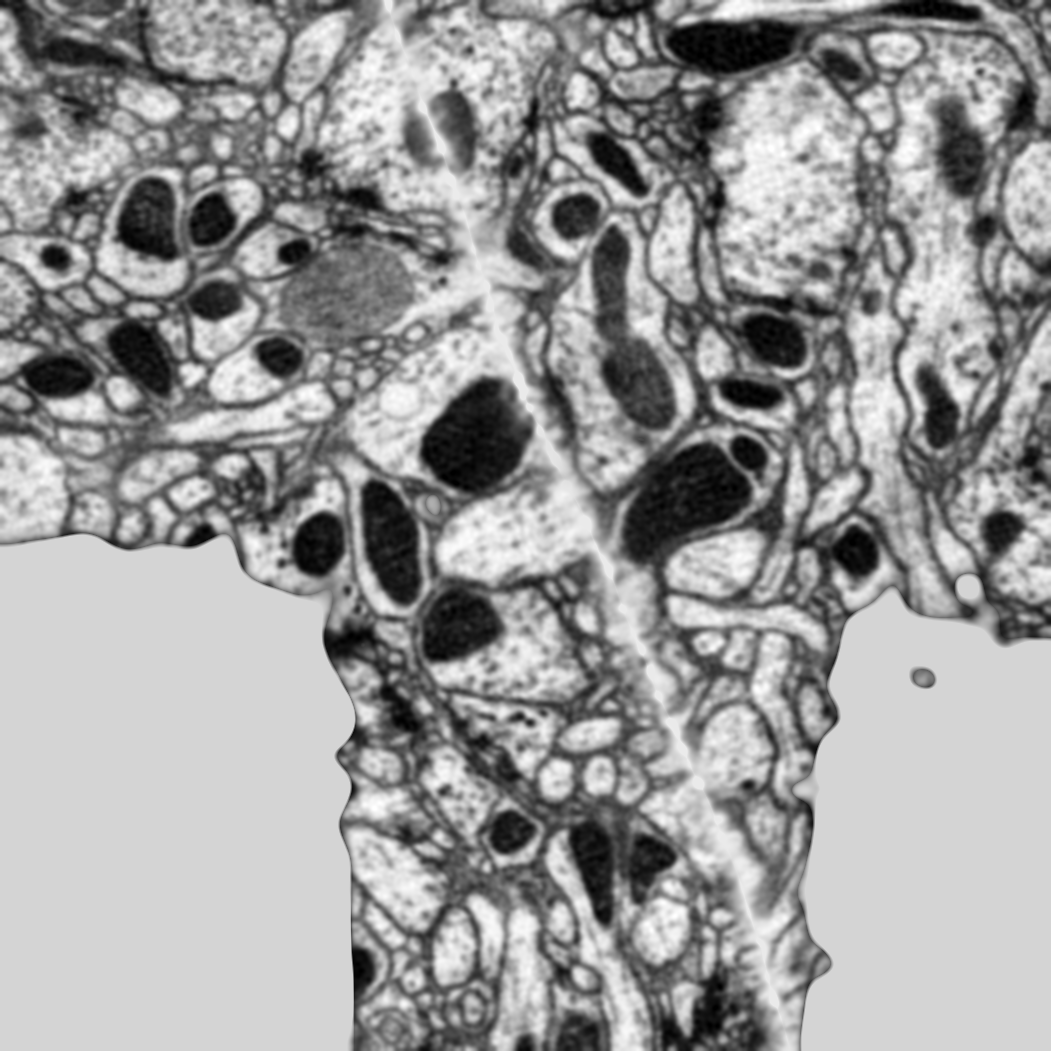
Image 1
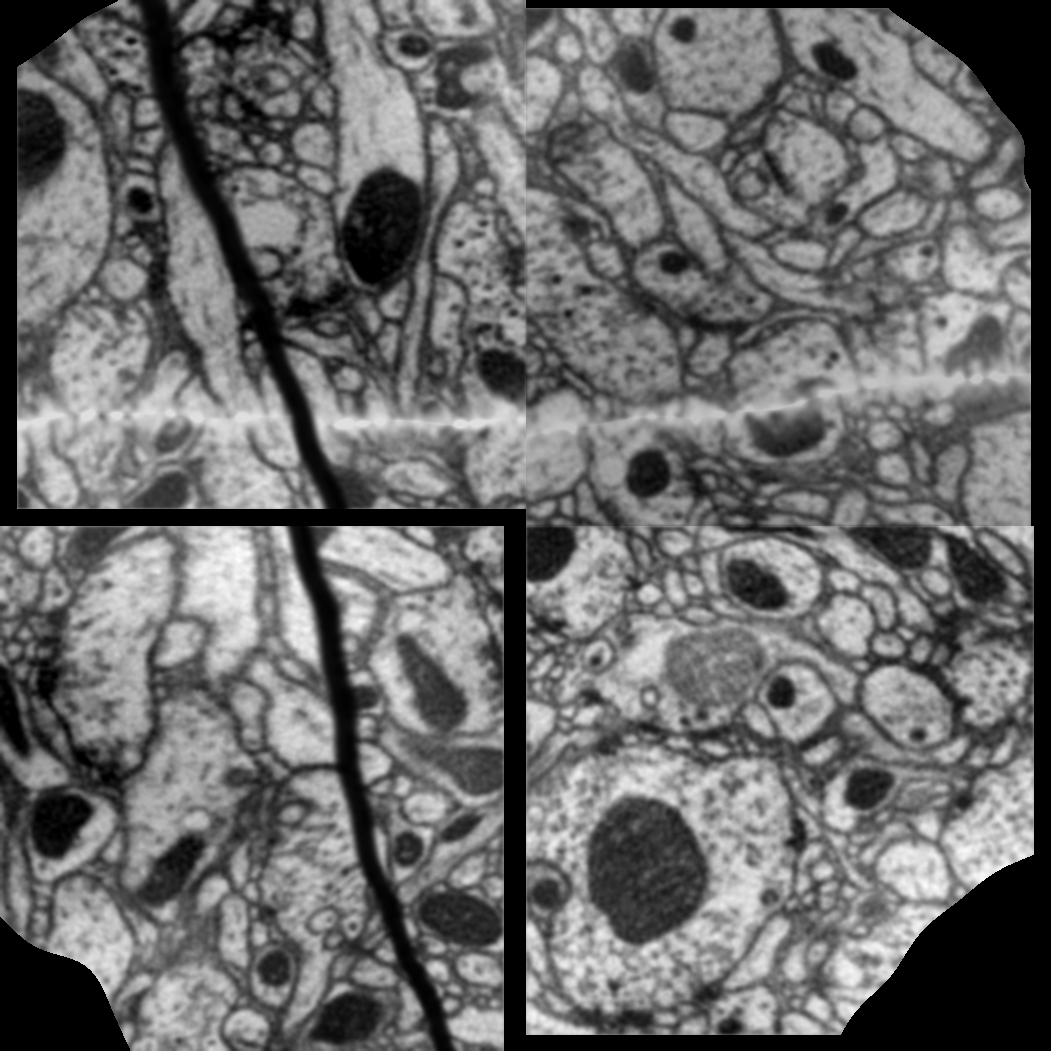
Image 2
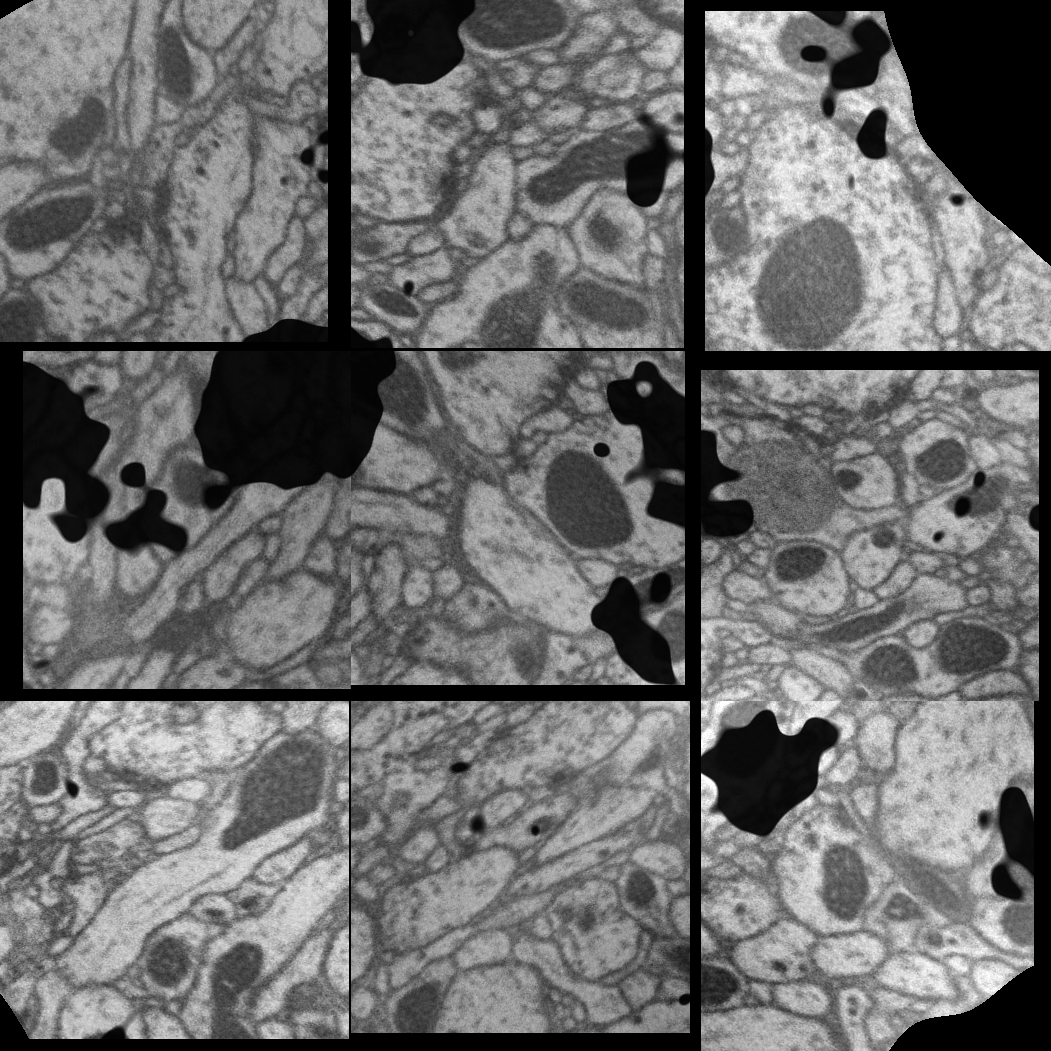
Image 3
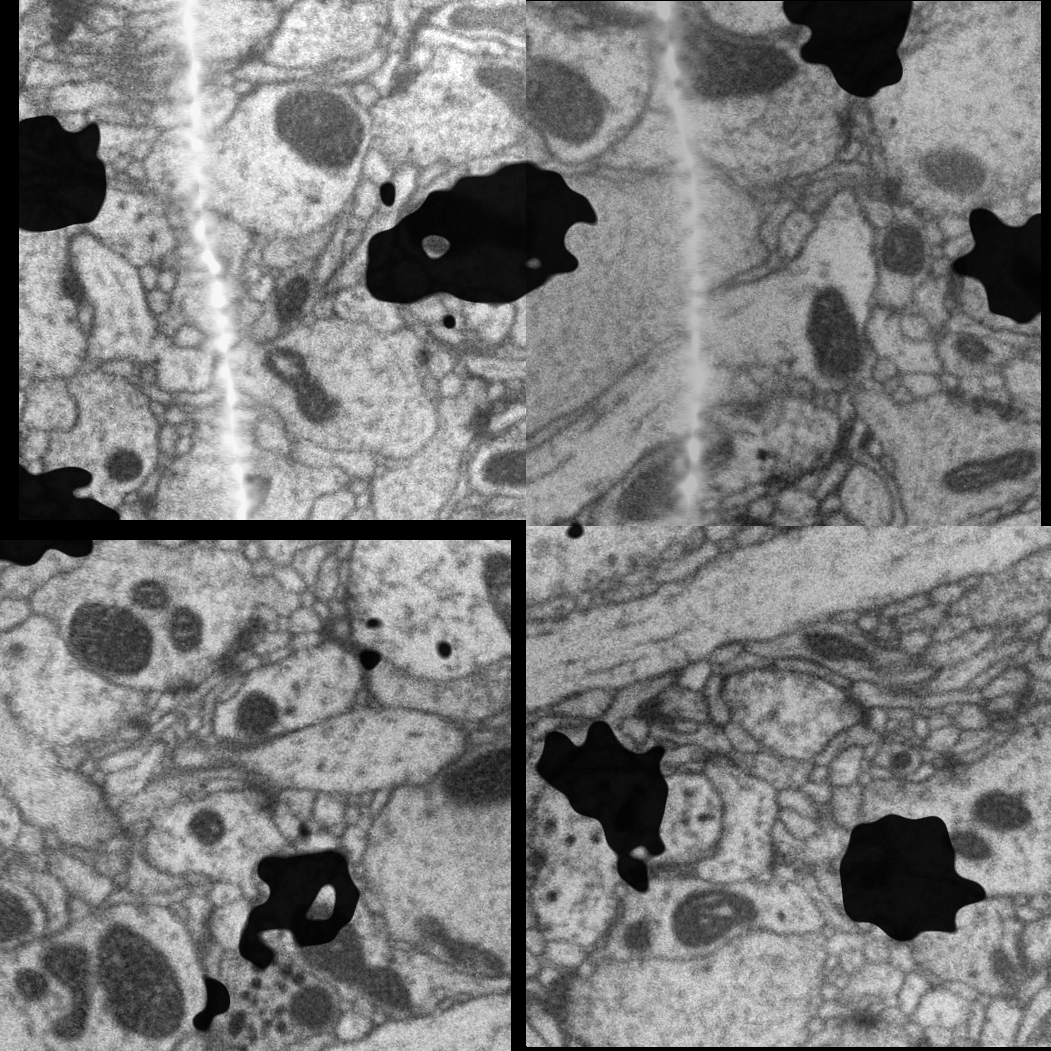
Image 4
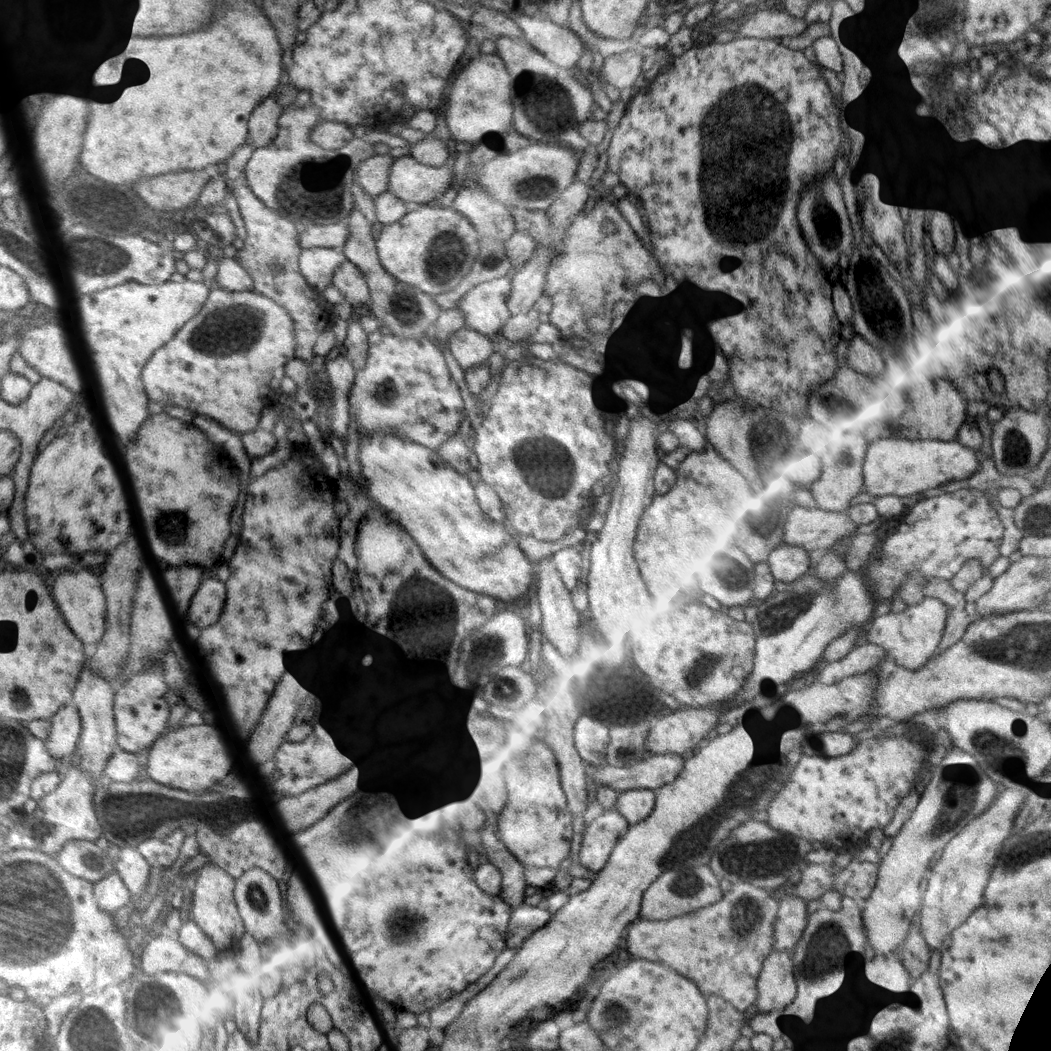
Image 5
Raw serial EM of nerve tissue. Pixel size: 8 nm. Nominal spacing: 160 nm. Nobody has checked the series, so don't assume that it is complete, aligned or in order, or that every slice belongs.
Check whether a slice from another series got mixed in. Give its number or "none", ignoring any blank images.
4

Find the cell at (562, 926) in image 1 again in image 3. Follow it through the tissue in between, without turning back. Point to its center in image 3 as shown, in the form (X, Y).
(280, 866)

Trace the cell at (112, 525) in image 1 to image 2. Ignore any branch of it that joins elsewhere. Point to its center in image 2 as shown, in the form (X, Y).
(949, 466)

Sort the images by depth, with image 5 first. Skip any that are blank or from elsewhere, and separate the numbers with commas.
5, 2, 3, 1

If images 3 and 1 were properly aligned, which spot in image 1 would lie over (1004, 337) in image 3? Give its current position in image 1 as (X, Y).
(249, 91)

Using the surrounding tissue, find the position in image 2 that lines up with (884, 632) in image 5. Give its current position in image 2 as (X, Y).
(266, 772)

